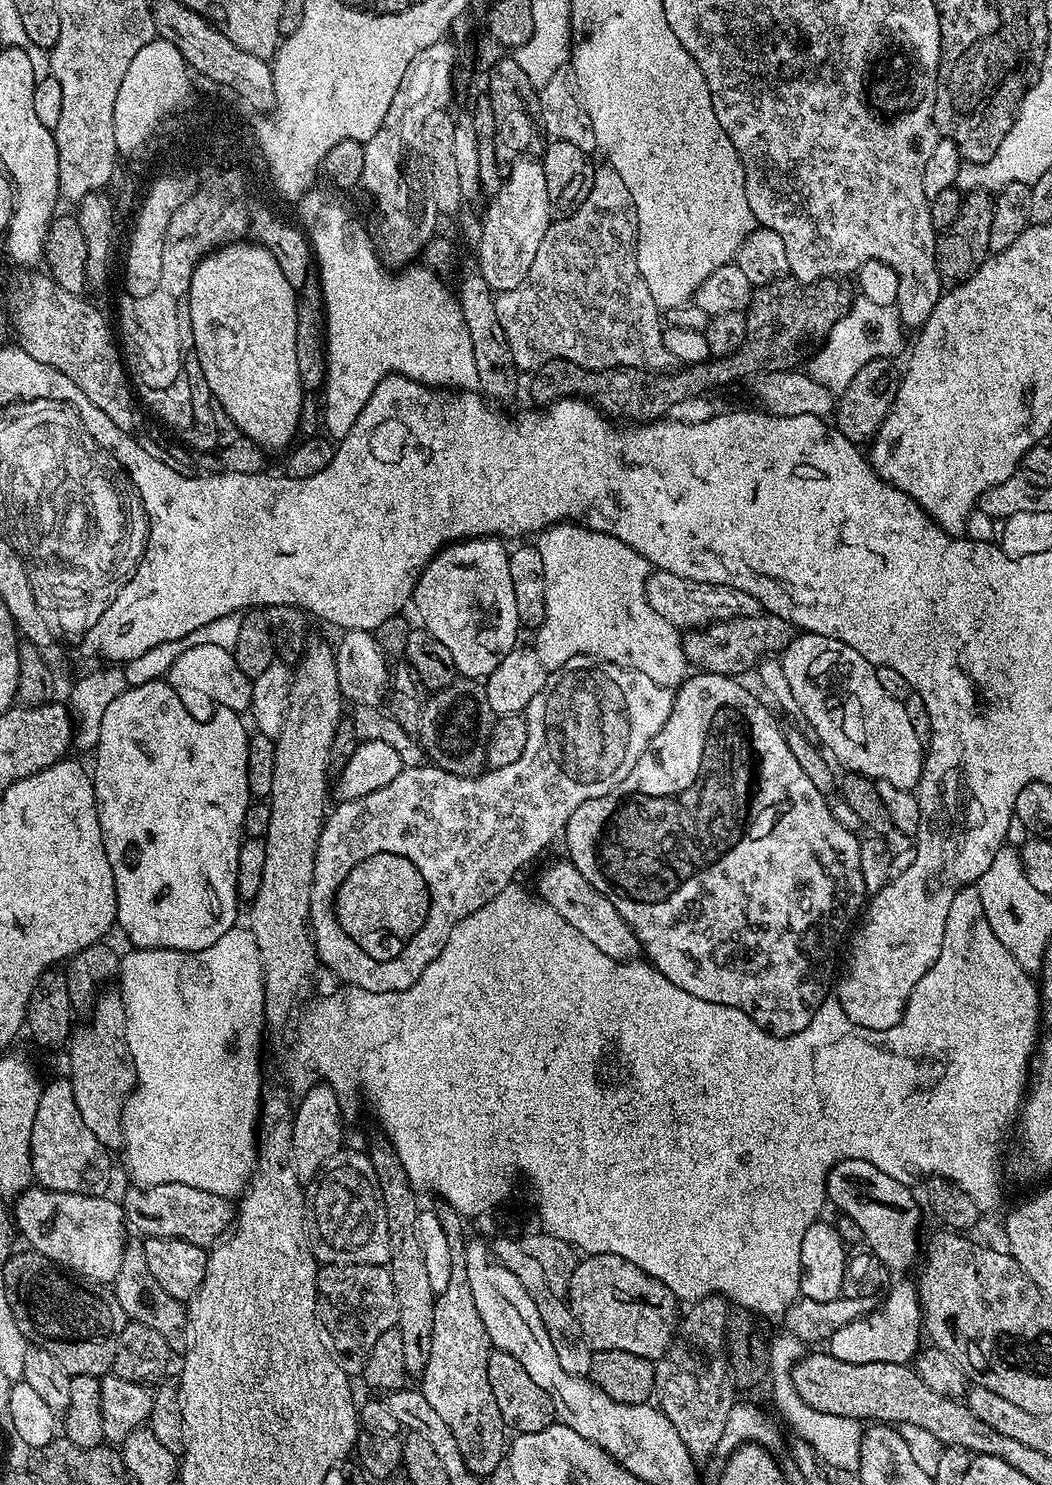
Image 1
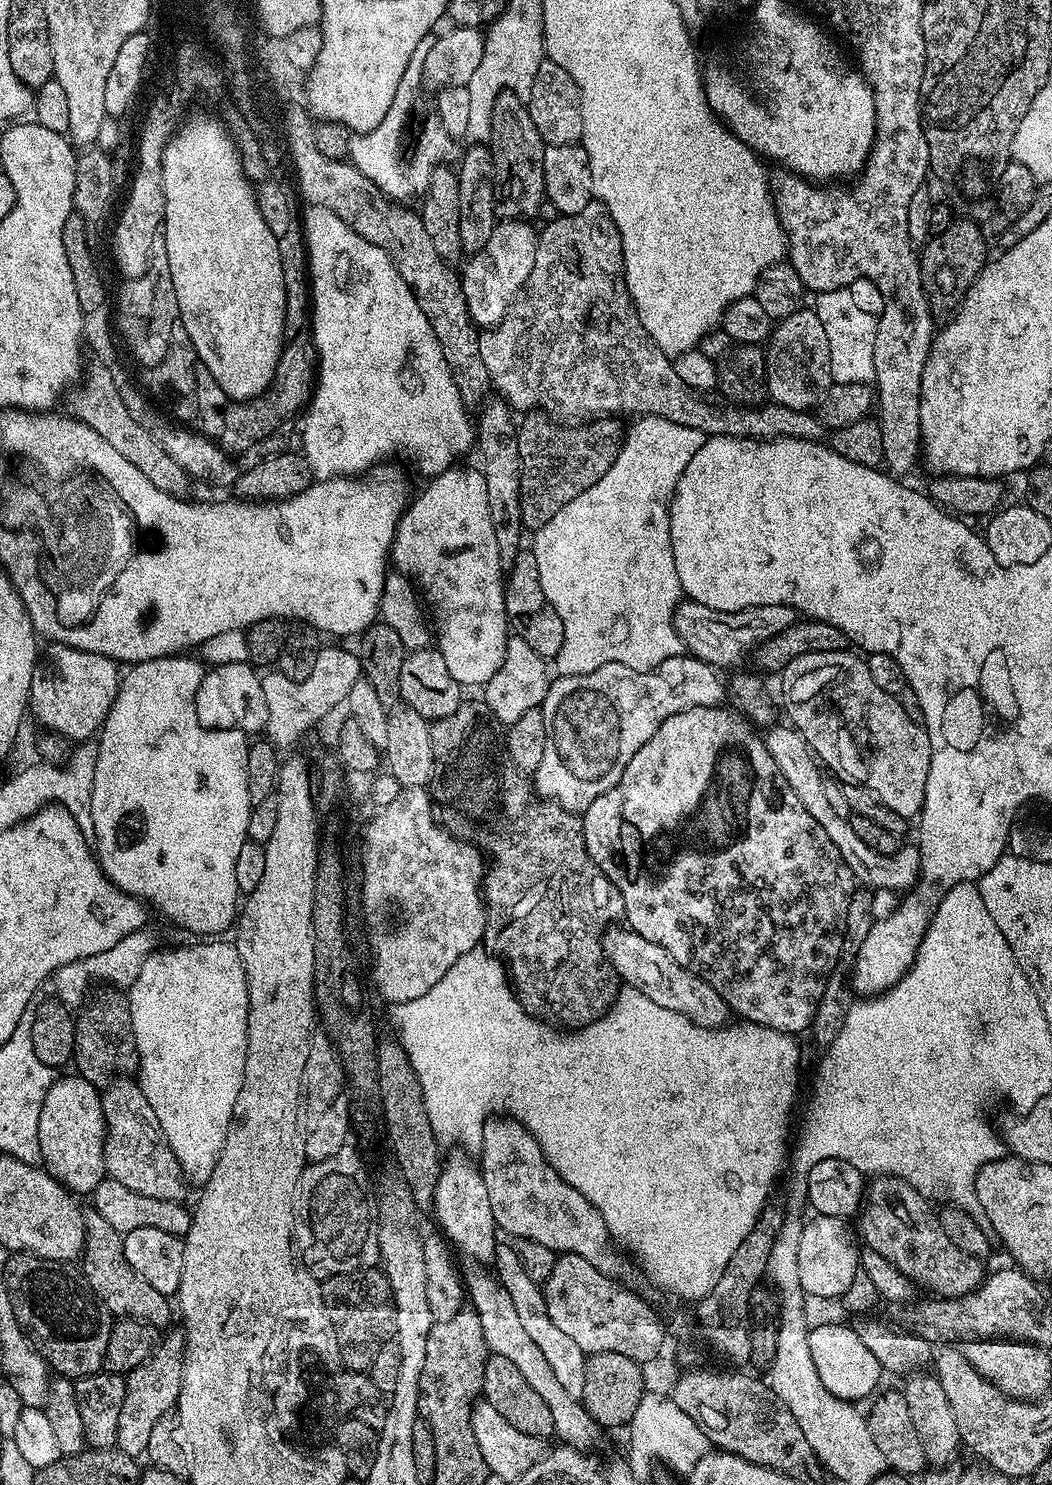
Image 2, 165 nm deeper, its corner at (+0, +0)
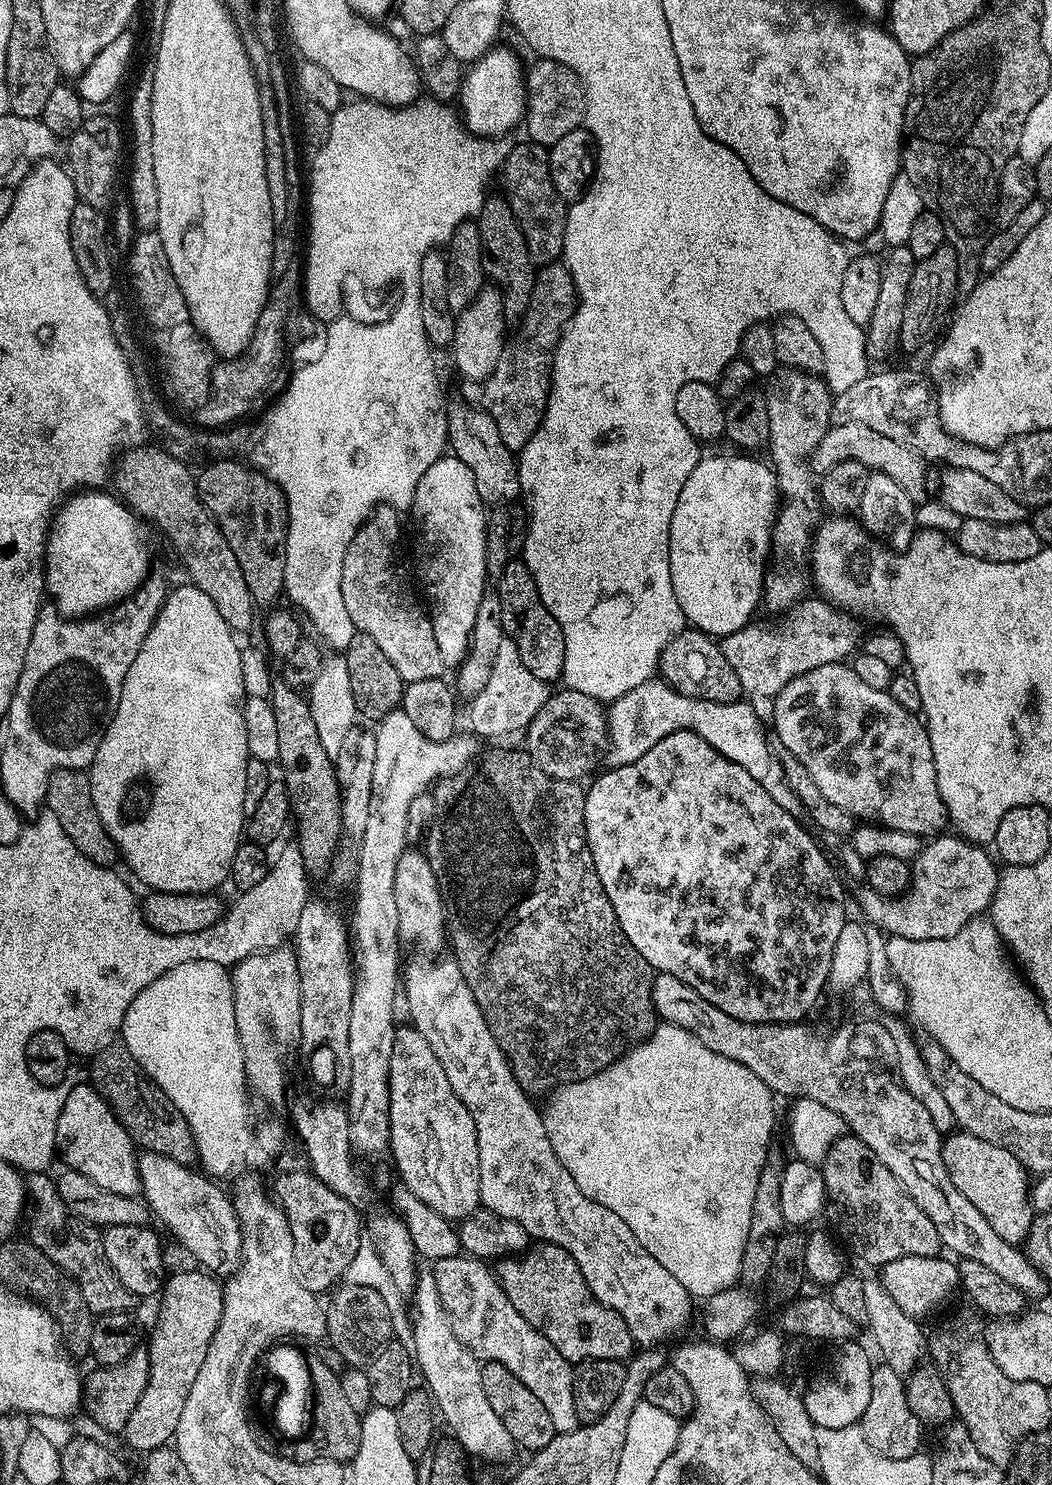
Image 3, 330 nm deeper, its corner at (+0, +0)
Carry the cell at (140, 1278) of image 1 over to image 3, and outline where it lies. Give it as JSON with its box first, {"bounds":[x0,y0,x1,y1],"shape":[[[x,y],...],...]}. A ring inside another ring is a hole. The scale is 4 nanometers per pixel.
{"bounds":[26,1172,138,1314],"shape":[[[34,1172],[27,1177],[26,1187],[31,1200],[26,1239],[50,1262],[54,1262],[82,1290],[82,1298],[86,1298],[86,1306],[94,1314],[109,1312],[126,1312],[135,1309],[138,1298],[114,1274],[110,1262],[106,1258],[104,1237],[101,1229],[94,1224],[79,1220],[66,1206],[56,1192],[55,1179],[48,1172]],[[33,1203],[33,1204],[32,1204]],[[32,1212],[32,1217],[31,1216]]]}

